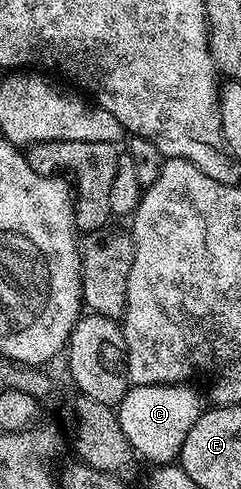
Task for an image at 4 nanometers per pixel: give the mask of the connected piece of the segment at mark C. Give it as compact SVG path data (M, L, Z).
M187 384L179 385L132 385L118 406L118 416L126 439L130 439L132 450L141 458L153 461L153 466L171 465L190 435L190 427L200 418L202 404L195 391Z

